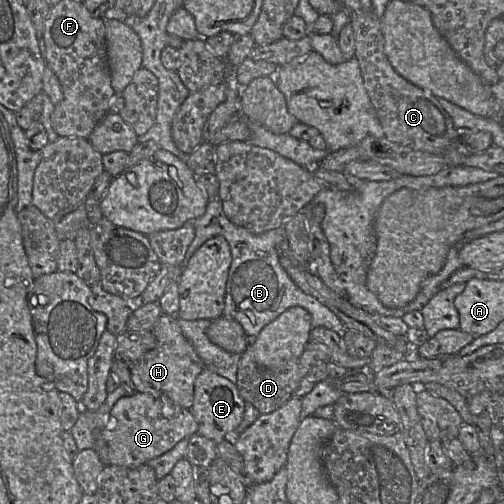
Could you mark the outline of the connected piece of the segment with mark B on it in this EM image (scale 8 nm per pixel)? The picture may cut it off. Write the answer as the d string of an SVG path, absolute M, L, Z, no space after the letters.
M219 199L210 200L201 217L186 222L193 223L195 237L180 265L182 270L195 251L210 238L222 235L228 242L232 260L225 286L222 316L237 321L249 339L254 339L267 324L293 306L300 306L309 311L313 327L322 326L340 334L347 330L343 322L327 306L314 296L303 292L281 266L278 246L285 238L282 228L254 234L232 223L225 215Z

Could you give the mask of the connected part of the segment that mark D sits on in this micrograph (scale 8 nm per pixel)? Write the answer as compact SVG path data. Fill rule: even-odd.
M310 339L300 357L291 359L279 367L260 366L254 359L252 341L250 341L238 363L236 385L245 402L252 403L260 415L271 413L283 406L294 395L294 391L307 374L315 378L315 382L327 379L329 377L328 362L330 361L329 348L321 342Z

